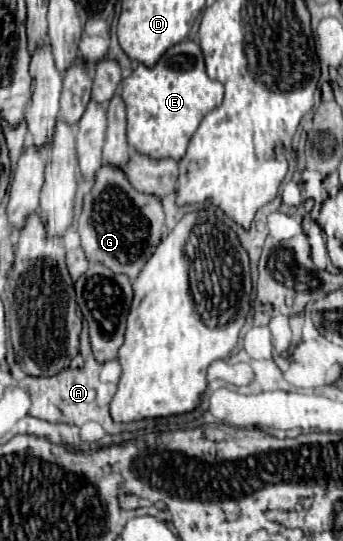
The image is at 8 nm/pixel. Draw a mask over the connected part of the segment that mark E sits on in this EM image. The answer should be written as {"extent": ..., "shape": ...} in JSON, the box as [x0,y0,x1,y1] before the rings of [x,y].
{"extent":[121,41,223,161],"shape":[[[181,41],[169,47],[155,67],[137,65],[135,71],[123,79],[121,97],[127,105],[129,145],[153,159],[171,157],[179,161],[201,119],[221,105],[223,93],[223,85],[207,77],[203,51],[195,41]]]}

